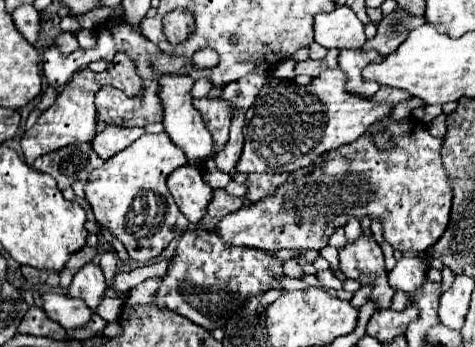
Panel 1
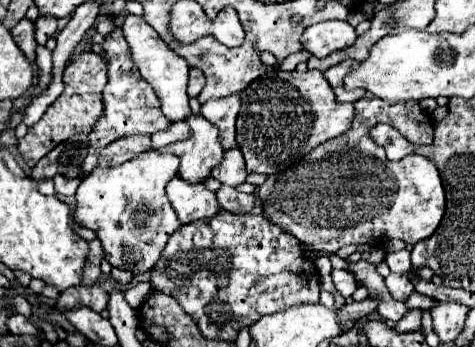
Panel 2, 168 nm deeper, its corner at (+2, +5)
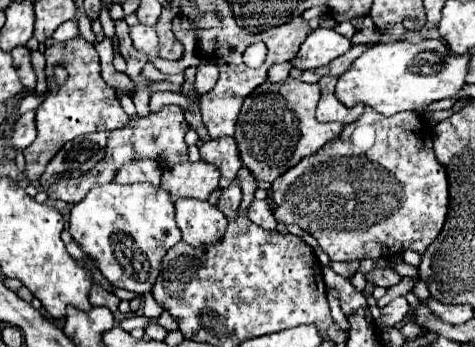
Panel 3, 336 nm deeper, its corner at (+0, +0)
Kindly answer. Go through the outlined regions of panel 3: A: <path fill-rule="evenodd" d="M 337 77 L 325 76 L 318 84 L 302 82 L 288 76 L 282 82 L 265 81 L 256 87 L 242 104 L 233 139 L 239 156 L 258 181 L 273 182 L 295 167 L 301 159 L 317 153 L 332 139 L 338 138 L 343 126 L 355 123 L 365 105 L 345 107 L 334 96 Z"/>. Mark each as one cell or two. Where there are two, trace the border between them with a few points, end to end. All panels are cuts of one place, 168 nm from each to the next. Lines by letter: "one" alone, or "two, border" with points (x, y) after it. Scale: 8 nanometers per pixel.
A: two, border (317, 84), (320, 96), (315, 106), (315, 117), (322, 122), (336, 121), (343, 125)

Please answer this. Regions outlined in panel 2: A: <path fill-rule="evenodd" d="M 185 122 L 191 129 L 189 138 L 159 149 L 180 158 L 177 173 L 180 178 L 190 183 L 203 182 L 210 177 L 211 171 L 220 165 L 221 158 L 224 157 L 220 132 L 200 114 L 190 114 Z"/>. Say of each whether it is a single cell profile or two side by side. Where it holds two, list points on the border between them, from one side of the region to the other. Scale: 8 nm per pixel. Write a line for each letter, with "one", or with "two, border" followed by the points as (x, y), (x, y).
A: one

